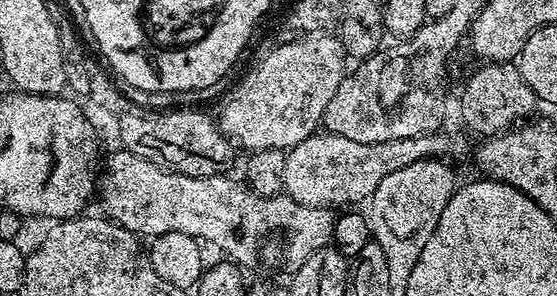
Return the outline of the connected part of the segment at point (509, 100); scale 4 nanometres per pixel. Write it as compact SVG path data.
M491 61L481 67L483 69L476 70L462 89L462 121L471 134L482 133L483 138L493 137L535 116L534 108L539 108L540 102L532 87L524 83L517 64Z

